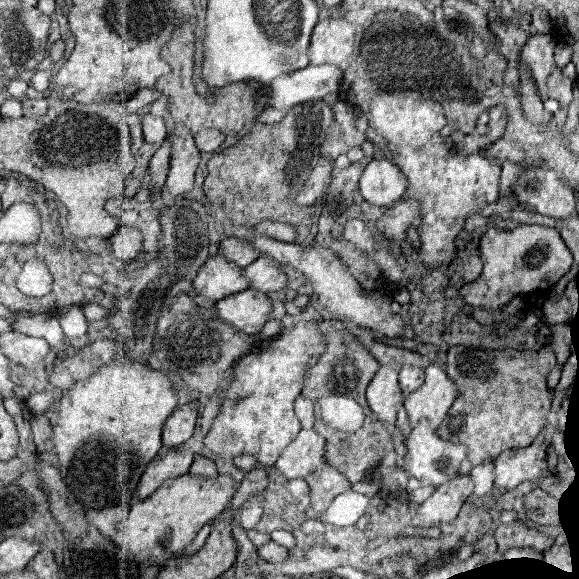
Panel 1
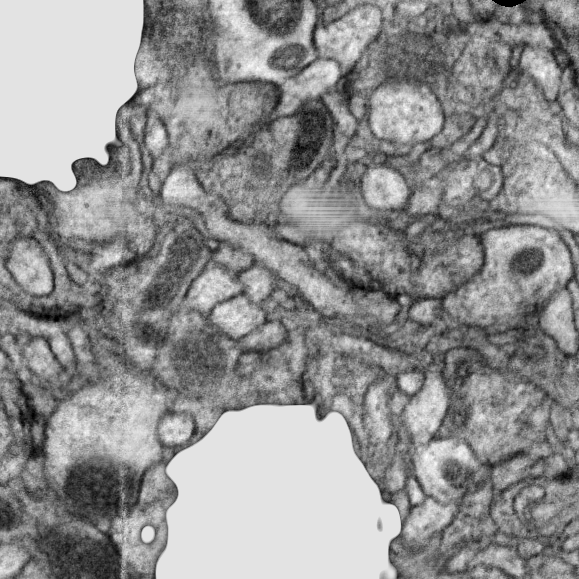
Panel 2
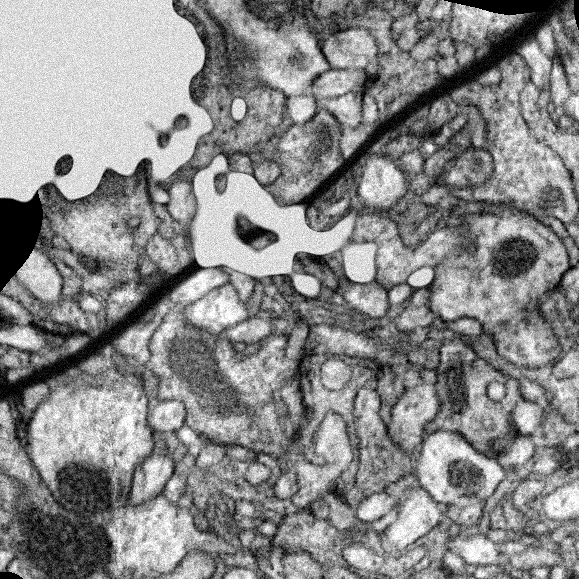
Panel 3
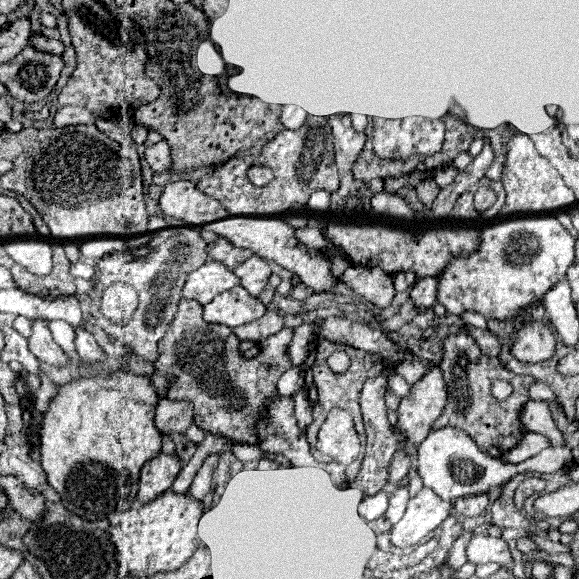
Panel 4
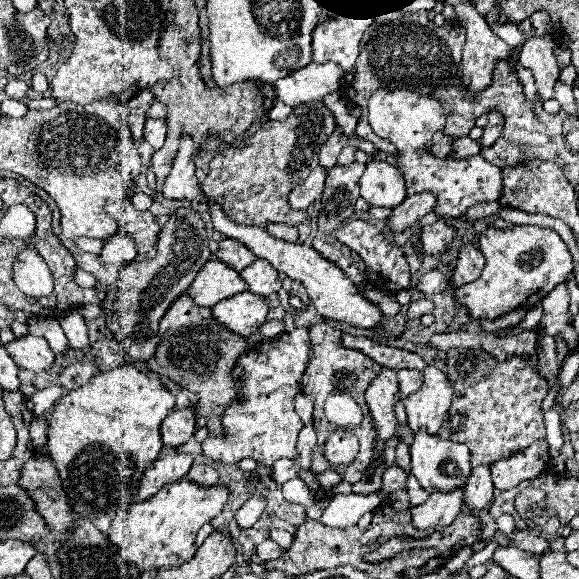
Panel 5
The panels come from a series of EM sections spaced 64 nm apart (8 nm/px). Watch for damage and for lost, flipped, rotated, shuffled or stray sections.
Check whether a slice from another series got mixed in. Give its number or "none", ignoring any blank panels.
none

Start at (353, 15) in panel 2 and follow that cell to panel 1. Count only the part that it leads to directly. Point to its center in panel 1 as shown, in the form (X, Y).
(332, 42)

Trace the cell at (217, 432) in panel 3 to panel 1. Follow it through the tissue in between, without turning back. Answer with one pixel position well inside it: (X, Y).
(191, 339)

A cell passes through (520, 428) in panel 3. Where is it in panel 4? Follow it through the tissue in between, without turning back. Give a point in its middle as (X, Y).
(537, 418)

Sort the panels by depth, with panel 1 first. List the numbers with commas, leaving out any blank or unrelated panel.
1, 5, 2, 4, 3

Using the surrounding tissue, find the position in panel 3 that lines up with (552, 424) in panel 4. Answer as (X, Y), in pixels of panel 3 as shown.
(549, 426)

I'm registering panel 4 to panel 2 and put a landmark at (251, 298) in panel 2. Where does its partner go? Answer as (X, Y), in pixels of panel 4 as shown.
(250, 286)

